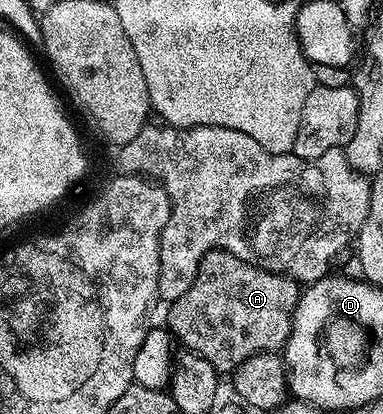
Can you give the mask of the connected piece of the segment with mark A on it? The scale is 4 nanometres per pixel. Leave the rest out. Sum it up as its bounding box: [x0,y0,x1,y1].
[166,250,301,374]

